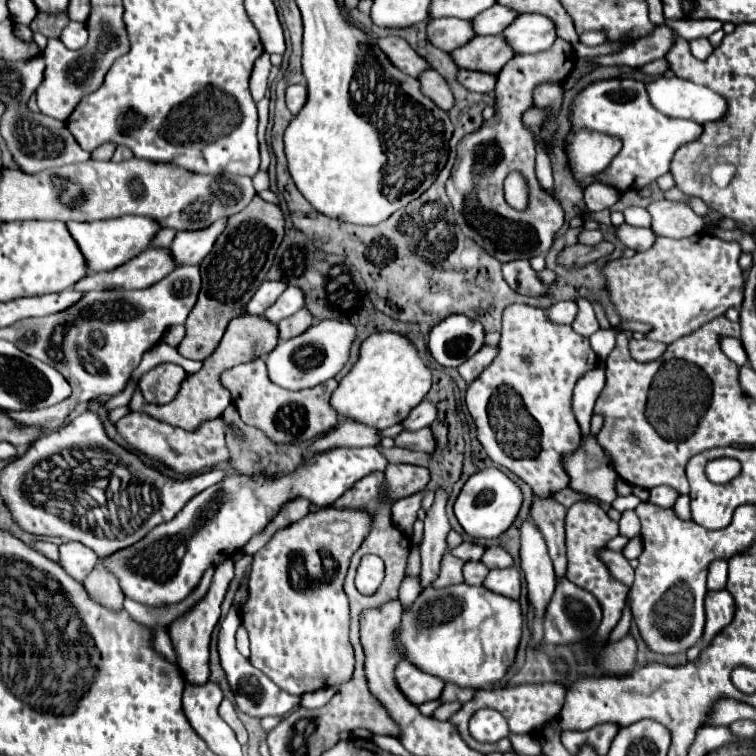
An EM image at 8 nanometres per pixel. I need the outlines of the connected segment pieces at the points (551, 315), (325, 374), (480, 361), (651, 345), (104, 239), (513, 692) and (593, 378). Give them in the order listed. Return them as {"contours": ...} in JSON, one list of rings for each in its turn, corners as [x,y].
{"contours":[[[[556,302],[546,310],[546,318],[552,324],[572,324],[576,312],[578,312],[576,302]]],[[[344,320],[316,322],[304,334],[292,338],[292,340],[278,342],[278,346],[266,356],[268,376],[274,384],[288,388],[288,390],[304,390],[304,388],[322,384],[328,378],[334,378],[344,368],[352,340],[354,340],[352,324],[348,324]]],[[[482,346],[472,358],[468,358],[464,364],[458,366],[458,372],[460,372],[462,380],[464,380],[466,384],[474,382],[474,380],[480,376],[480,372],[490,364],[490,360],[492,360],[494,356],[496,356],[496,346],[494,346],[494,348]]],[[[630,340],[630,354],[632,358],[636,358],[638,362],[650,362],[656,360],[664,354],[666,346],[660,342],[650,342],[650,340]]],[[[124,216],[114,220],[102,220],[102,222],[68,222],[66,226],[86,260],[88,272],[112,270],[132,260],[134,256],[138,256],[142,250],[150,246],[152,236],[160,230],[158,224],[152,224],[152,220],[144,216]]],[[[544,682],[544,684],[522,684],[522,686],[514,686],[514,688],[492,688],[492,690],[476,690],[474,698],[470,702],[466,702],[456,714],[452,714],[452,718],[448,720],[452,726],[456,726],[456,730],[460,732],[460,736],[478,752],[482,754],[488,754],[488,752],[510,752],[512,746],[510,746],[510,740],[508,738],[502,738],[494,744],[482,744],[482,742],[476,742],[470,732],[468,732],[468,720],[470,716],[480,710],[480,708],[492,708],[492,710],[498,710],[506,722],[508,722],[508,728],[510,728],[510,734],[536,734],[536,730],[554,720],[556,718],[556,712],[560,712],[560,704],[564,704],[564,686],[558,684],[558,682]]],[[[596,366],[588,370],[574,386],[572,392],[572,410],[576,416],[576,422],[580,424],[582,438],[588,438],[590,432],[590,418],[592,418],[592,408],[594,402],[604,388],[604,366]]]]}

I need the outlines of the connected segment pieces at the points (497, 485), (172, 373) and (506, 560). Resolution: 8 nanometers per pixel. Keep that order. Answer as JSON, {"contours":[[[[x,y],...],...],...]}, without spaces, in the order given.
{"contours":[[[[486,468],[472,474],[466,484],[462,486],[456,502],[454,514],[464,528],[464,532],[472,538],[496,538],[514,522],[518,510],[522,506],[522,494],[518,486],[502,474],[498,468]]],[[[164,363],[152,368],[150,372],[146,372],[140,378],[138,386],[140,386],[146,402],[166,404],[166,402],[174,400],[174,396],[178,394],[180,382],[184,380],[184,376],[186,376],[186,372],[181,366]]],[[[500,546],[488,548],[488,550],[484,552],[484,556],[482,556],[482,562],[488,564],[490,570],[492,570],[492,568],[508,568],[508,566],[512,566],[510,554],[508,554],[504,548],[500,548]]]]}

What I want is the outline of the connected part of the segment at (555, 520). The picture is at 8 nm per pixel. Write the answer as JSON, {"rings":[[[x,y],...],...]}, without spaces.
{"rings":[[[534,496],[530,516],[536,522],[536,526],[540,528],[540,532],[544,534],[556,574],[564,576],[564,572],[566,572],[566,546],[564,546],[566,508],[560,502],[556,502],[552,496],[548,496],[548,498]]]}

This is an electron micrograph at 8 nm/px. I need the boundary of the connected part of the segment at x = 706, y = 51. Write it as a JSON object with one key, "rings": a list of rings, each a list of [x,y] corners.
{"rings":[[[698,38],[698,40],[692,40],[690,42],[690,46],[692,46],[692,54],[696,56],[696,58],[708,58],[710,54],[712,54],[712,44],[708,42],[708,38]]]}

